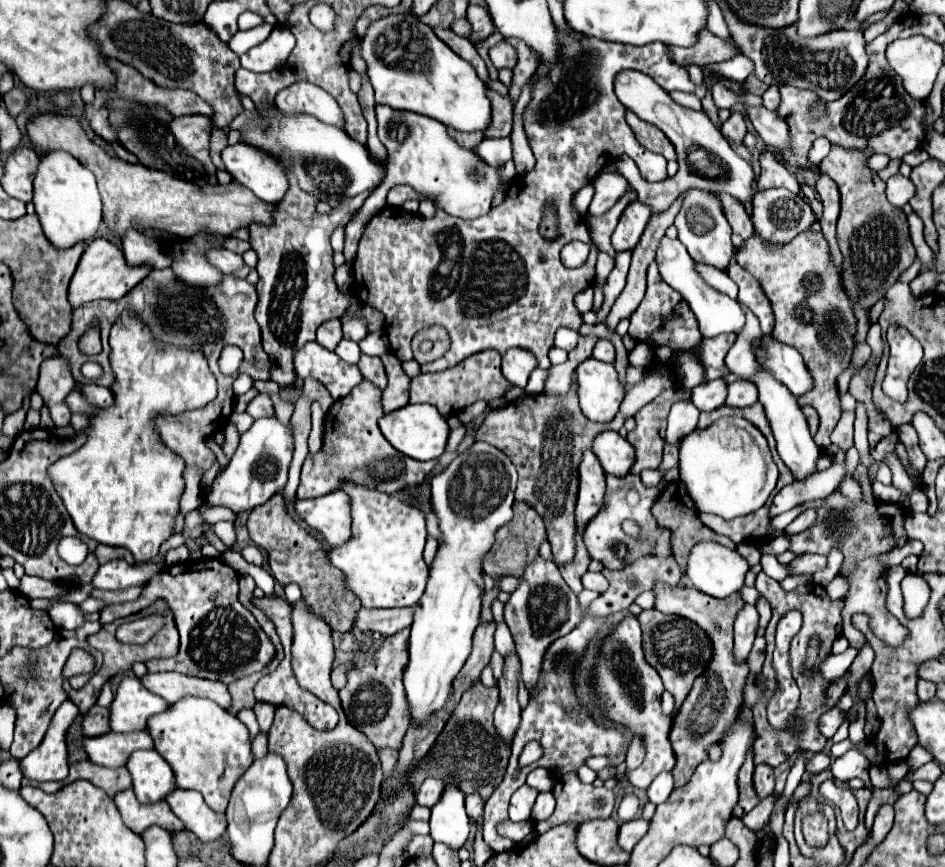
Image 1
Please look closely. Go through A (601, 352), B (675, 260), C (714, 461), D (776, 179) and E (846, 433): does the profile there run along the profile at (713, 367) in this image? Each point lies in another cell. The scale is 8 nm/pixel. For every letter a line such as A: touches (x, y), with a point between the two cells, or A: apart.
A: apart
B: touches (717, 335)
C: apart
D: apart
E: apart

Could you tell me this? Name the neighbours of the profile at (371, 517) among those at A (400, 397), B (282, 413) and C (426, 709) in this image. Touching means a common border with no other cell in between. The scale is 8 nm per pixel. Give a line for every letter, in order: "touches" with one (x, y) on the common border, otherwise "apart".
A: apart
B: apart
C: touches (424, 588)

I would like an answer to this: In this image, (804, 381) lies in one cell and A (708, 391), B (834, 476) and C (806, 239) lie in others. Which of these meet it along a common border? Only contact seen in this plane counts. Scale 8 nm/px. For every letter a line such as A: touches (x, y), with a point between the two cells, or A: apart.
A: apart
B: apart
C: touches (802, 359)

